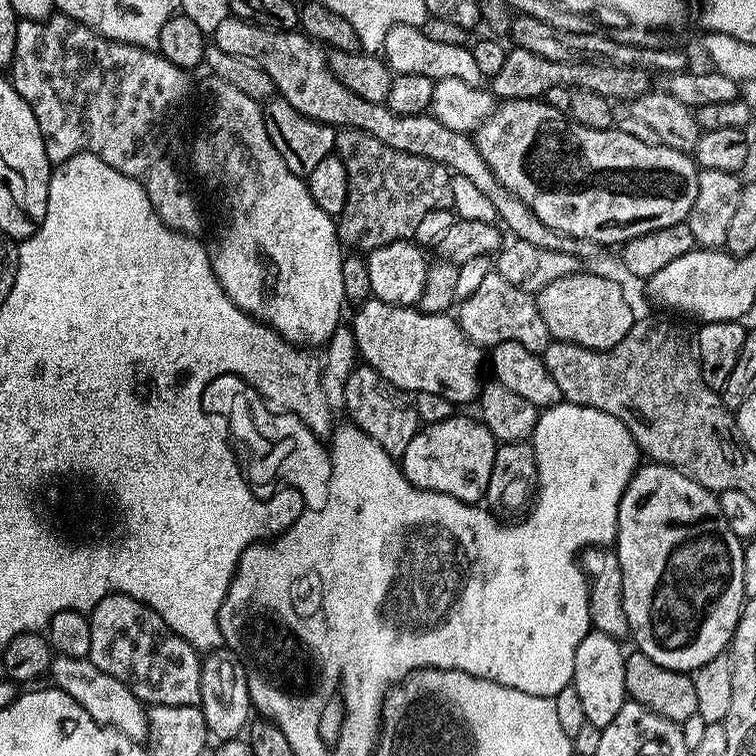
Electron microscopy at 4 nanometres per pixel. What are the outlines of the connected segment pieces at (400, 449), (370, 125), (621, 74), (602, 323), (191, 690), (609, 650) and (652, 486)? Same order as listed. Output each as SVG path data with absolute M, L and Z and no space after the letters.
M356 366L346 378L343 411L351 423L374 438L393 458L403 457L406 446L410 446L410 438L422 427L413 393L402 391L394 382L382 378L378 370L367 366Z
M230 15L211 32L210 40L218 50L226 50L226 54L246 58L266 70L266 74L270 74L274 82L279 99L290 102L290 106L294 106L298 114L306 114L306 118L330 124L337 130L353 128L369 132L374 134L374 138L386 142L386 146L394 146L394 150L430 158L446 166L449 172L470 178L470 182L474 182L474 186L478 186L478 190L482 190L482 194L490 198L497 221L505 229L508 227L515 239L581 258L587 258L594 251L591 240L579 240L555 232L553 228L546 226L546 222L542 222L542 218L538 218L538 214L534 214L534 210L530 210L530 206L526 206L526 202L522 202L522 198L518 198L518 194L510 194L510 190L506 190L506 186L498 182L494 170L490 170L490 166L486 164L486 158L478 154L476 141L469 133L450 130L450 126L442 126L442 122L438 122L438 118L430 114L394 114L387 103L366 102L366 98L358 98L354 90L346 90L346 86L342 86L342 82L338 82L338 78L330 70L325 49L303 32L280 32L276 28L263 28Z
M519 46L506 51L506 62L498 69L498 74L490 78L490 91L501 101L535 100L547 97L554 86L573 84L586 90L594 90L594 94L602 94L610 102L627 102L649 91L649 73L643 68L627 68L613 64L567 64L542 58L542 54L530 54L530 50Z
M581 270L566 278L558 278L558 282L550 282L550 286L535 293L535 298L549 337L583 348L603 350L618 346L634 323L632 308L623 290L610 277L599 276L596 272Z
M121 592L102 598L88 616L90 622L90 654L87 659L92 661L98 670L110 674L110 678L118 678L145 705L161 704L162 706L197 706L200 702L200 666L201 653L191 648L153 608L149 608L143 600L135 600L123 596Z
M589 630L586 638L578 642L578 654L574 654L574 674L571 685L578 690L579 701L588 722L598 728L610 726L622 710L628 691L626 690L626 670L624 669L625 649L621 641L595 630Z
M648 462L637 467L618 506L614 551L618 566L622 566L622 610L626 610L630 640L638 651L658 666L689 674L715 656L725 655L746 603L742 582L744 544L730 530L713 493L668 464Z

